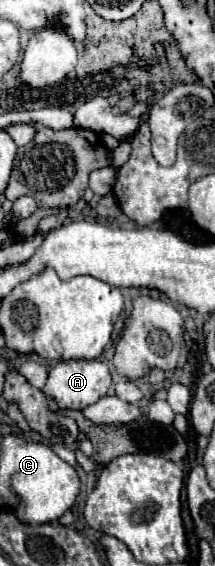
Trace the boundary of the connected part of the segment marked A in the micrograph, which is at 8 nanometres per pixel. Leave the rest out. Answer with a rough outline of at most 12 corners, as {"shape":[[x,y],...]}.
{"shape":[[101,360],[49,370],[43,392],[59,408],[83,410],[109,390]]}

